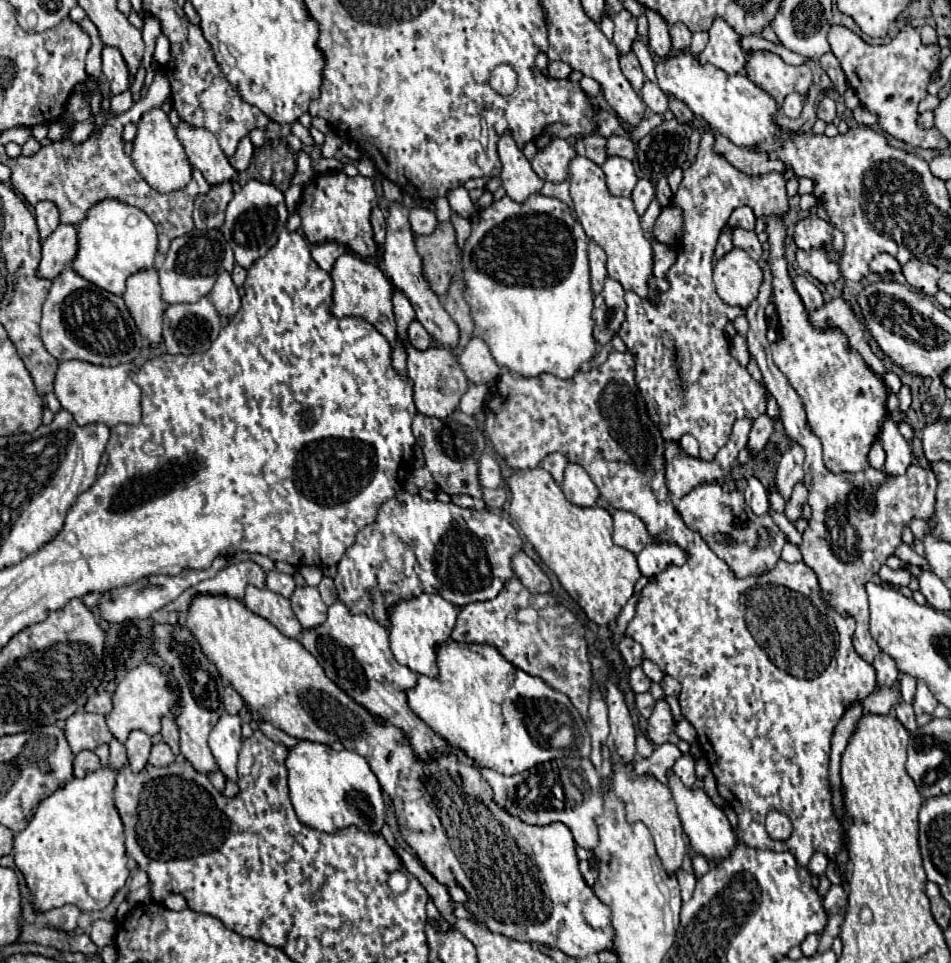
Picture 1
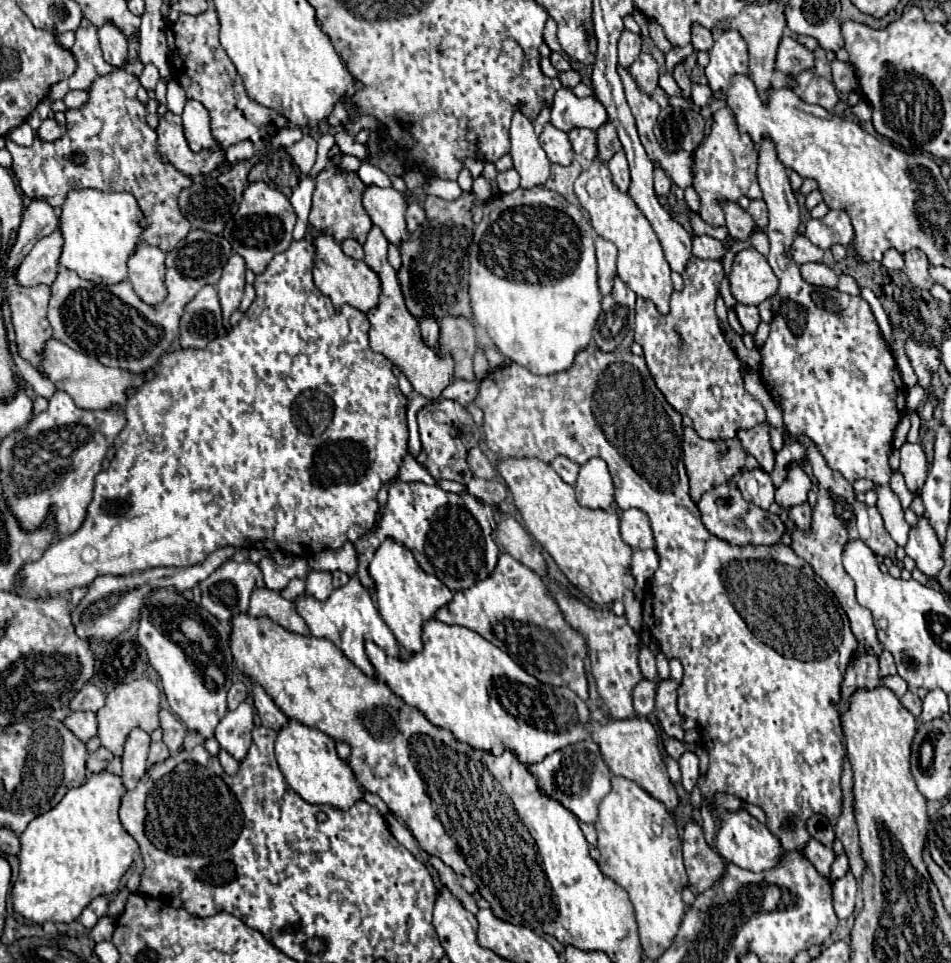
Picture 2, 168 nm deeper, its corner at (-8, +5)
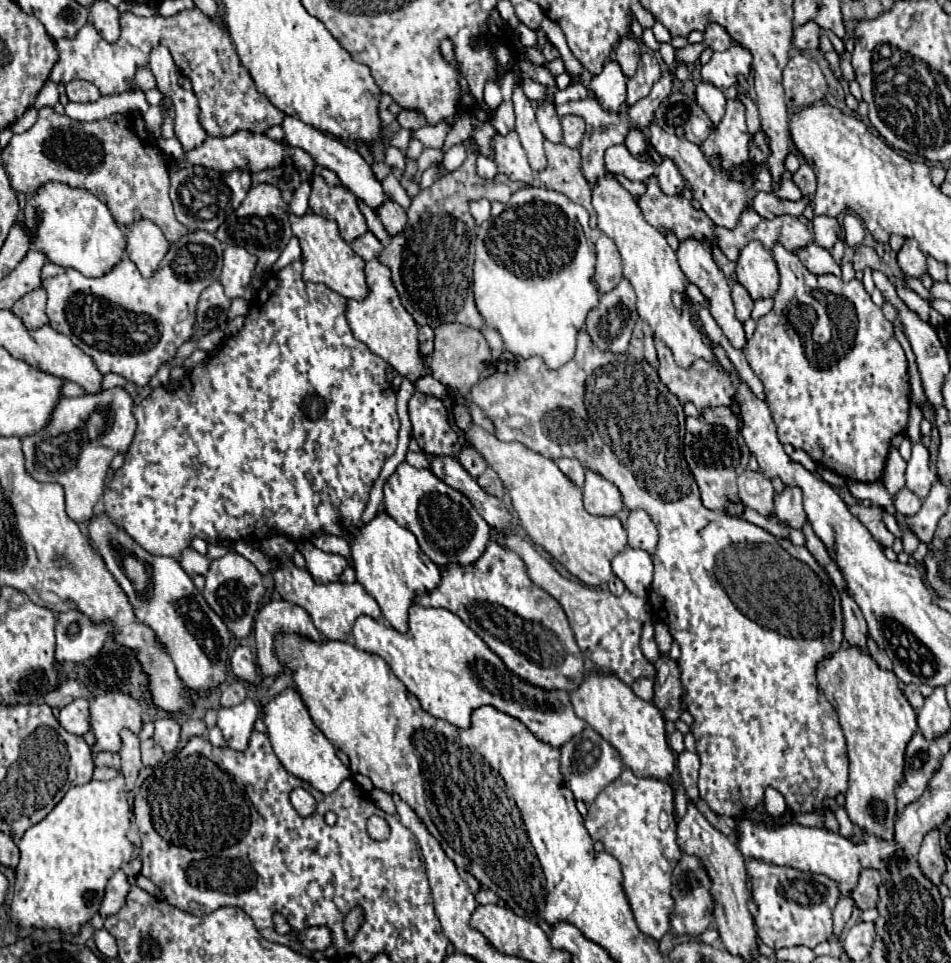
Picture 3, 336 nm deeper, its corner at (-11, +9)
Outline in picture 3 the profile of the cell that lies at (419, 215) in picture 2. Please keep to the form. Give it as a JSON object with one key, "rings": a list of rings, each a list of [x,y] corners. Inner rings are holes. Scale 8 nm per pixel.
{"rings":[[[393,200],[383,202],[383,206],[379,206],[379,210],[375,210],[375,216],[379,218],[379,222],[383,224],[383,228],[389,236],[399,234],[399,230],[403,230],[403,226],[407,222],[405,210]]]}

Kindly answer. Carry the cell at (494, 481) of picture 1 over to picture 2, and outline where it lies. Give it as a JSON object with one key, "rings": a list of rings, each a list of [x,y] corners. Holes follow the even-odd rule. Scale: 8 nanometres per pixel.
{"rings":[[[472,448],[468,452],[466,460],[468,460],[468,466],[474,472],[474,476],[484,478],[484,480],[496,480],[496,468],[480,448]]]}

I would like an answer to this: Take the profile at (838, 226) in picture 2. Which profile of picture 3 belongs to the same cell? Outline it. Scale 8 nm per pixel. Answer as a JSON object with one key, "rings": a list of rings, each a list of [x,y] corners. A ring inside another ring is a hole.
{"rings":[[[815,216],[813,218],[813,230],[815,230],[815,244],[831,250],[833,244],[839,240],[841,224],[837,222],[837,218]]]}

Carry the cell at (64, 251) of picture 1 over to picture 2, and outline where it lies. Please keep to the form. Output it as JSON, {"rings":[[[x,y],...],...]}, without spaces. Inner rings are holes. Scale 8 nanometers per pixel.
{"rings":[[[54,230],[50,236],[42,238],[30,254],[24,258],[22,266],[16,272],[18,284],[34,286],[34,284],[52,284],[60,266],[60,250],[64,238],[60,238],[60,230]]]}

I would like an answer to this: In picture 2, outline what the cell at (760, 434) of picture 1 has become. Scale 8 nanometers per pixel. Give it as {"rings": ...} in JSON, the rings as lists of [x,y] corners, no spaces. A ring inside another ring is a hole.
{"rings":[[[762,422],[760,426],[754,426],[752,430],[740,430],[738,432],[738,438],[742,442],[742,448],[752,454],[760,468],[764,472],[772,472],[774,470],[774,450],[772,450],[772,444],[770,444],[770,424],[768,422]]]}

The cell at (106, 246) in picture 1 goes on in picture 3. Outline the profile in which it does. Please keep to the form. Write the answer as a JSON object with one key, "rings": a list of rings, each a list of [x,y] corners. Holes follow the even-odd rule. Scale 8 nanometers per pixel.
{"rings":[[[47,182],[39,186],[35,194],[27,196],[23,214],[31,244],[53,264],[75,268],[83,276],[103,276],[125,254],[125,236],[119,224],[111,216],[109,208],[87,190],[71,188],[59,182]]]}

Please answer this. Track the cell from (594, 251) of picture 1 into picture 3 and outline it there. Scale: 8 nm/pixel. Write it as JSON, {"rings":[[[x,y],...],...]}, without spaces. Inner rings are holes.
{"rings":[[[603,234],[597,238],[595,250],[597,250],[597,264],[595,264],[593,280],[595,280],[597,292],[605,294],[605,292],[613,290],[619,284],[619,280],[623,278],[621,256],[619,256],[613,240]]]}

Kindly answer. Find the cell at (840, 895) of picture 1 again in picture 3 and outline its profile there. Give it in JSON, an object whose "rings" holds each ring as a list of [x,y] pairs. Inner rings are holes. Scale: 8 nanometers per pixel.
{"rings":[[[839,806],[839,808],[835,810],[835,814],[837,814],[837,822],[839,822],[839,832],[841,832],[845,838],[853,836],[853,832],[855,832],[855,824],[849,820],[849,816],[847,816],[845,808],[843,808],[843,806]]]}

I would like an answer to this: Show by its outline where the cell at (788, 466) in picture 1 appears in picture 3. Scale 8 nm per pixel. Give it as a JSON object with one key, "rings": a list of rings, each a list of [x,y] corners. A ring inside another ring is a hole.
{"rings":[[[785,488],[781,494],[775,496],[775,516],[777,520],[785,522],[789,528],[801,530],[805,526],[807,518],[799,488]]]}

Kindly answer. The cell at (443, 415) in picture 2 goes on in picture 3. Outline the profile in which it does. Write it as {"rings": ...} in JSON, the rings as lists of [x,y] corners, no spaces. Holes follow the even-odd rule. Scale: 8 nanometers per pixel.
{"rings":[[[415,390],[409,398],[409,418],[413,424],[413,436],[423,452],[457,458],[461,450],[459,436],[449,426],[447,408],[439,398]]]}

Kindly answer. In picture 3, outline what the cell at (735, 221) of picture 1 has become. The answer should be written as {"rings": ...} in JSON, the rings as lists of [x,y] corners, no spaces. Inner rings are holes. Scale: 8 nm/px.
{"rings":[[[757,192],[755,198],[751,200],[751,206],[753,210],[763,216],[763,218],[775,218],[775,216],[781,216],[781,214],[793,214],[793,216],[801,216],[805,206],[807,206],[807,198],[799,200],[799,202],[791,202],[791,200],[781,200],[777,198],[775,194],[767,194],[767,192]]]}

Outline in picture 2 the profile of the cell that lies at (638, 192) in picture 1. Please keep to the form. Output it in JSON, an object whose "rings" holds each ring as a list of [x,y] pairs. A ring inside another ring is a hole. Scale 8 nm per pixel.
{"rings":[[[654,168],[654,190],[658,196],[668,196],[672,186],[672,180],[666,176],[662,168]]]}

